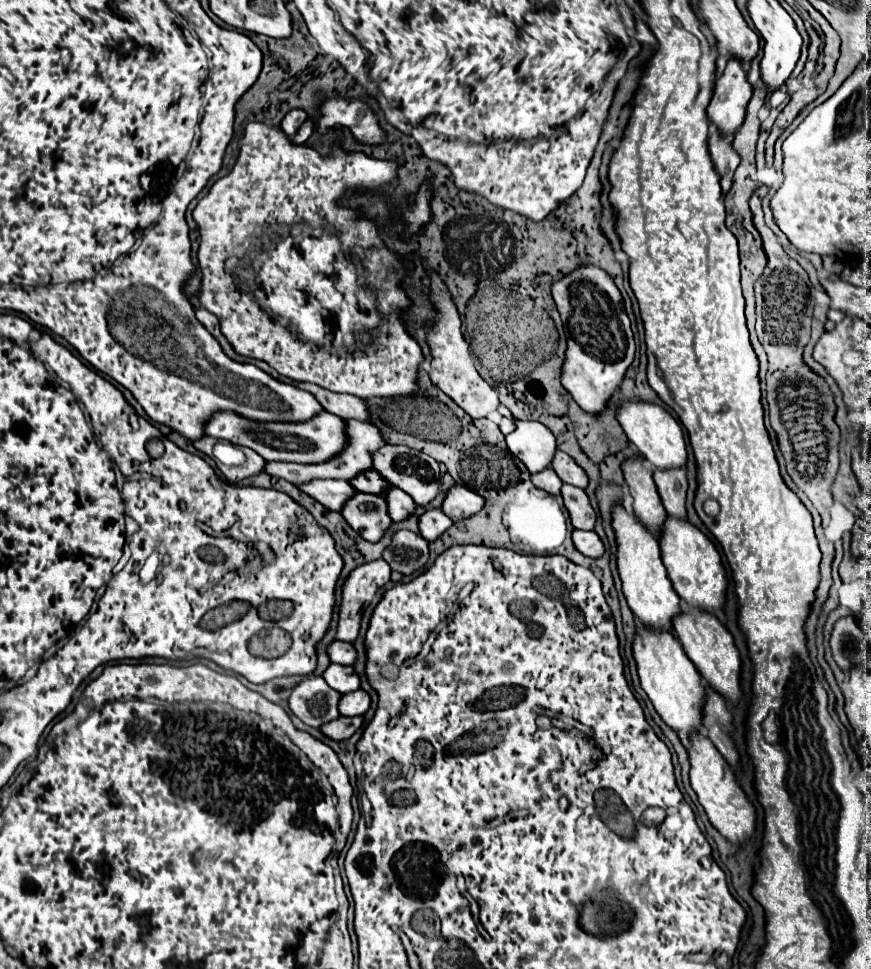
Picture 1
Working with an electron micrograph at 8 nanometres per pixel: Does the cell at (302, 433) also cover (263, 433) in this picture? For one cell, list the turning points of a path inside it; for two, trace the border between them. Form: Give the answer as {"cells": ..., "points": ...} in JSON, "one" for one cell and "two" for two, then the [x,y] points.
{"cells":"one","points":[[300,431]]}

